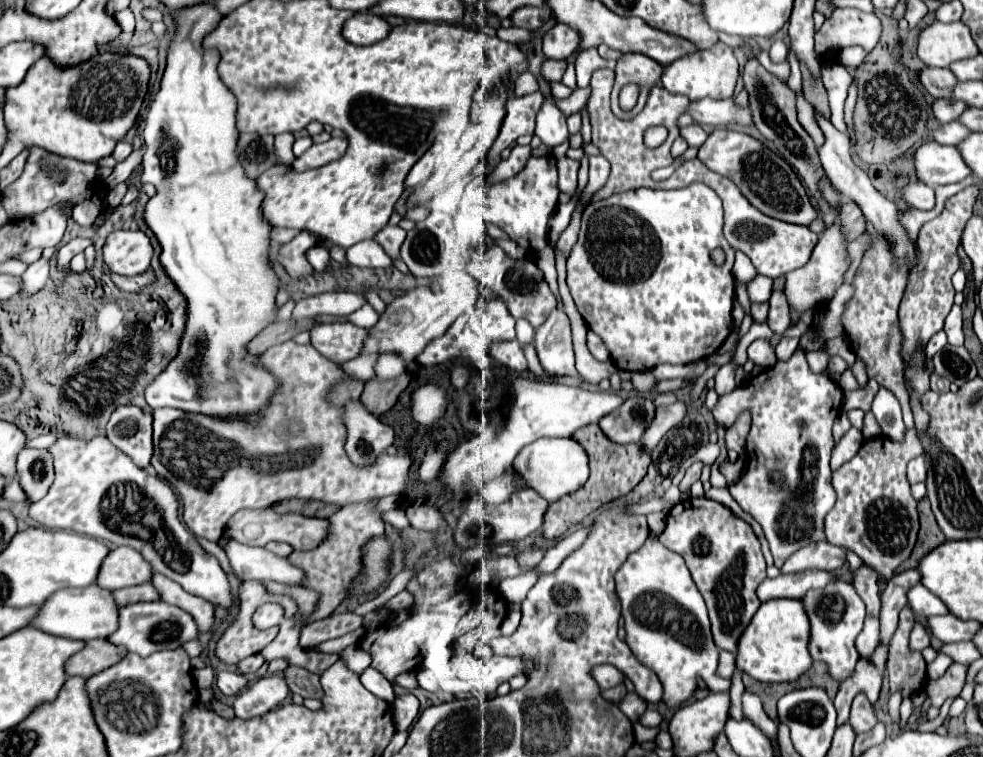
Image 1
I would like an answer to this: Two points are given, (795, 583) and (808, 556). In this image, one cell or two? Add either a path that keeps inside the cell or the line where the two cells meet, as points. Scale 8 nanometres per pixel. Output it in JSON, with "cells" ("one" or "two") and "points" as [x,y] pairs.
{"cells":"two","points":[[782,574],[800,573],[802,570],[809,569],[833,571]]}

